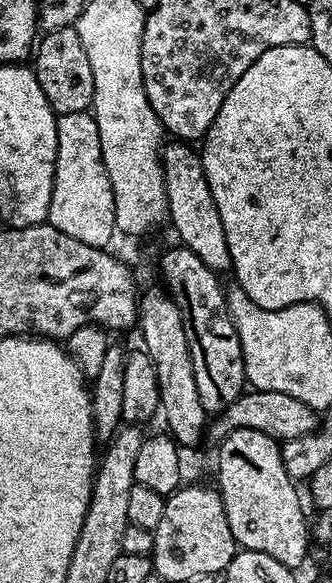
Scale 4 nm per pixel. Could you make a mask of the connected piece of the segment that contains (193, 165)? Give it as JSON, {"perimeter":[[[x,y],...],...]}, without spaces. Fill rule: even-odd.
{"perimeter":[[[167,143],[160,153],[162,182],[166,185],[166,211],[169,223],[180,230],[183,245],[188,250],[192,250],[192,254],[196,254],[196,258],[200,258],[204,266],[211,268],[215,274],[229,273],[232,265],[228,242],[224,234],[224,224],[220,222],[220,216],[204,174],[202,157],[195,149],[194,152],[190,149],[193,147],[189,143],[170,143]]]}

